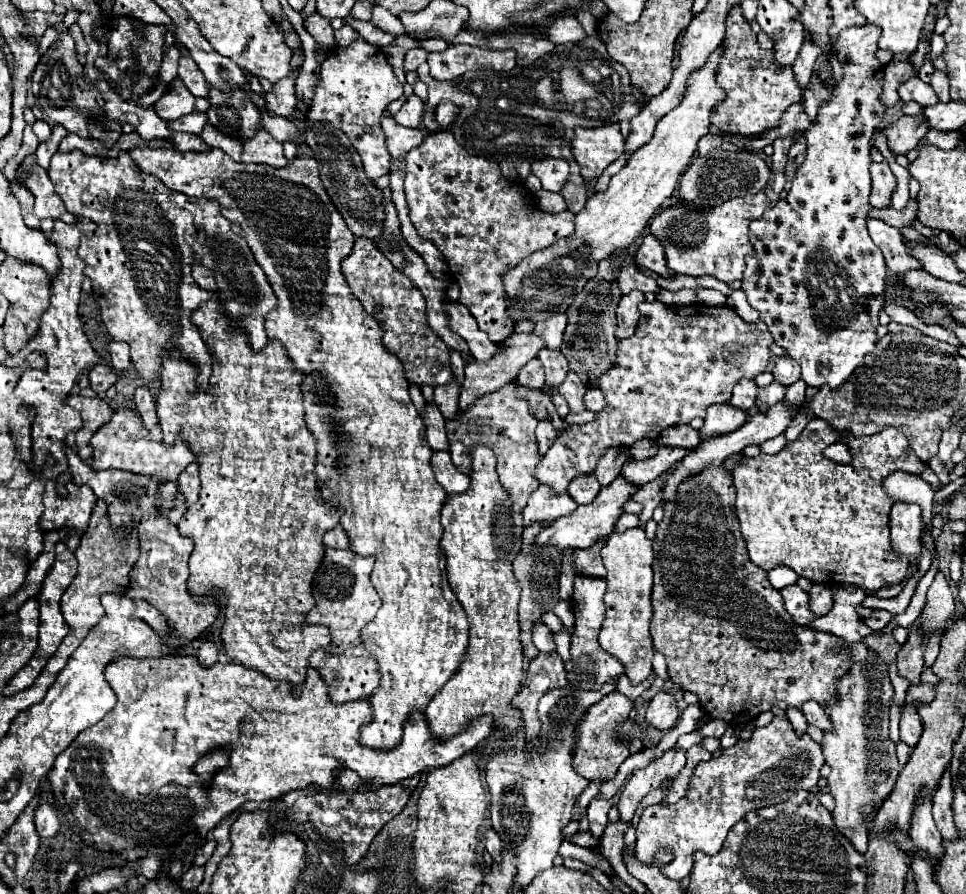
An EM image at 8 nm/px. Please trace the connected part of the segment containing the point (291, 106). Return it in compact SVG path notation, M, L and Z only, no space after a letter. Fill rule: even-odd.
M292 75L284 77L274 85L272 93L266 93L266 103L270 105L268 111L274 115L290 117L296 111L296 93L294 93L294 79Z

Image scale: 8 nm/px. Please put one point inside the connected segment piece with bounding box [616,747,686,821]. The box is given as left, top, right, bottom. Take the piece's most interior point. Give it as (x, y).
(642, 781)

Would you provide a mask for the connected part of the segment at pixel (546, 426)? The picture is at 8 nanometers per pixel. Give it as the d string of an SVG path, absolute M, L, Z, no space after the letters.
M540 421L538 427L536 427L536 441L538 441L538 453L544 455L550 445L556 441L558 433L554 431L554 427L550 425L550 421Z

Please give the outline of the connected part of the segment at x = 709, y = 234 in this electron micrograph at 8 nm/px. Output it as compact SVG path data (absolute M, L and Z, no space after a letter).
M796 135L782 137L772 143L774 145L772 177L766 189L758 191L756 195L736 197L712 209L686 209L686 205L676 203L676 205L662 209L650 221L650 233L658 237L658 241L662 241L662 247L666 249L666 265L672 271L694 275L694 277L710 275L724 283L742 281L742 273L746 269L746 257L754 253L754 247L750 247L750 239L748 239L748 225L750 221L760 219L762 213L772 203L778 203L780 199L778 195L786 183L784 171L786 171L786 161L788 161L788 149L794 139Z

